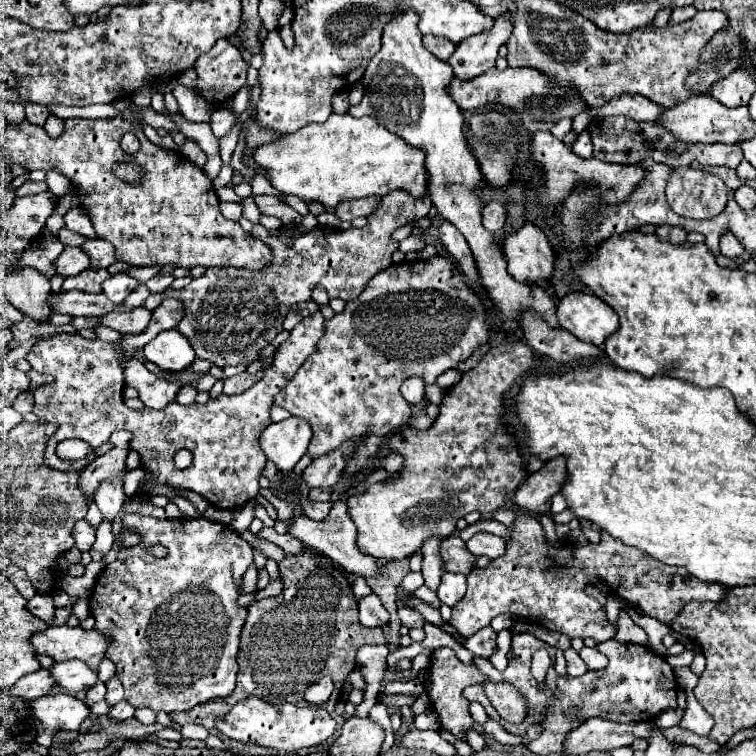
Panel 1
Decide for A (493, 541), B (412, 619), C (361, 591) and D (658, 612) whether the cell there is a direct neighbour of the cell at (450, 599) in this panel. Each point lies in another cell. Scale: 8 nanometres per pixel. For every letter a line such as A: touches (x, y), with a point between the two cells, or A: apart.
A: apart
B: apart
C: apart
D: touches (464, 593)

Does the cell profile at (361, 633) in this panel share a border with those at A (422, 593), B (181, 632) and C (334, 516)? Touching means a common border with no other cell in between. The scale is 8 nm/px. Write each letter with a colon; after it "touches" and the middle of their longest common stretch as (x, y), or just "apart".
A: apart
B: touches (235, 676)
C: touches (319, 553)

